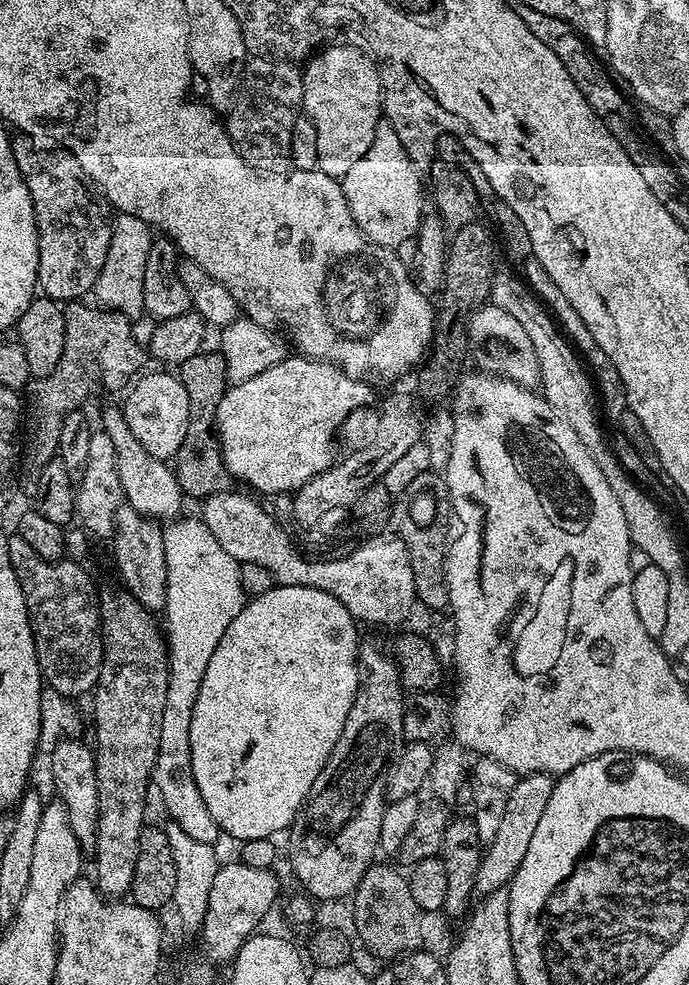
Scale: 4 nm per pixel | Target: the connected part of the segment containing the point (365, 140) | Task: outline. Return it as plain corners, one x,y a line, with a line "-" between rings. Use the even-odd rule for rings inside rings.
332,44
313,55
303,65
303,111
318,130
318,171
343,178
350,174
362,154
370,150
376,128
382,122
382,89
380,69
363,47
-
316,56
316,57
315,57

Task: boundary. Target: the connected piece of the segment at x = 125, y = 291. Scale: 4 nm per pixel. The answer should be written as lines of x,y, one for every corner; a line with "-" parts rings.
119,213
112,221
110,250
106,250
106,262
96,279
95,303
109,312
121,312
123,316
136,318
144,312
142,282
146,278
146,258
154,239
153,229
134,214

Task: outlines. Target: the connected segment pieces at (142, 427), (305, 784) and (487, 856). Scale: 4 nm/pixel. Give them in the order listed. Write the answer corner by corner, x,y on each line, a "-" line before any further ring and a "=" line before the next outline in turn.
160,371
164,372
152,372
144,377
141,375
131,385
133,388
127,389
128,397
124,400
122,411
134,438
138,438
138,442
142,442
144,449
154,454
154,458
168,462
175,457
178,446
182,446
182,438
186,438
190,422
190,398
186,398
186,386
182,386
179,375
172,373
171,376
168,373
171,371
=
277,584
275,588
266,590
266,594
251,597
238,618
234,618
234,622
226,626
226,634
222,634
218,650
214,650
214,655
210,657
206,674
202,674
202,686
198,686
198,702
194,702
194,718
190,718
190,758
194,766
194,782
198,782
198,794
202,794
202,802
206,802
206,810
210,810
214,822
218,822
221,833
246,841
272,838
276,836
275,832
280,832
283,828
284,831
291,829
292,821
299,816
322,766
326,766
342,734
346,714
350,714
350,706
360,689
358,653
362,636
361,633
356,633
356,627
356,617
350,614
350,610
346,610
346,606
342,606
342,602
338,602
338,598
334,598
334,594
326,594
326,590
318,590
314,586
285,584
=
547,774
534,776
521,776
517,779
514,790
510,790
510,802
506,802
506,810
498,813
500,820
496,824
496,833
492,841
487,841
480,857
478,874
476,875
477,897
483,898
499,888
507,888
512,882
512,875
518,870
522,858
526,858
526,849
534,838
534,829
542,819
542,813
546,810
546,802
550,802
553,777

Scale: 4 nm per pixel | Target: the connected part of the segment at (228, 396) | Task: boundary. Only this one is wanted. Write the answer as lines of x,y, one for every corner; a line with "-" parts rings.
299,354
285,355
282,362
254,374
250,382
234,384
218,402
216,434
220,437
220,453
230,475
249,484
256,492
295,493
306,482
322,474
334,463
332,451
338,445
338,433
347,416
360,407
373,403
373,385
367,379
357,378
321,360
312,360

